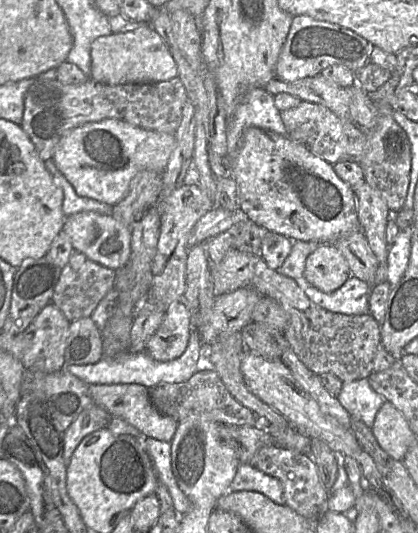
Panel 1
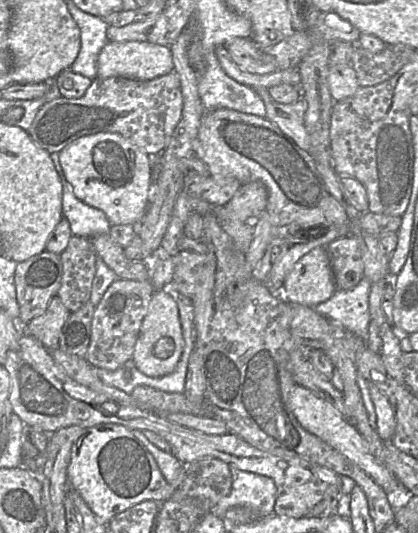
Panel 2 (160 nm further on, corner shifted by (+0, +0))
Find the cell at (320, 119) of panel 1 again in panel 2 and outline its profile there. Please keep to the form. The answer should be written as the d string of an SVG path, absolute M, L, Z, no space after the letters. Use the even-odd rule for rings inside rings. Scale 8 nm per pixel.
M265 87L252 88L261 97L266 108L266 118L276 124L295 143L310 153L310 137L305 127L308 104L303 97L292 104L276 102Z

